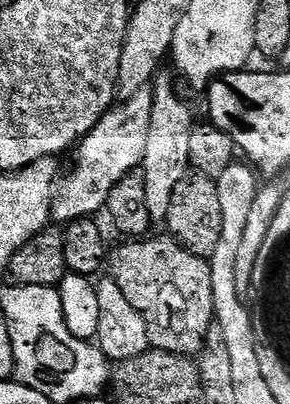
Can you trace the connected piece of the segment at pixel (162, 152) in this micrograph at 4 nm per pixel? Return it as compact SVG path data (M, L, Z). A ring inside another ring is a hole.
M165 73L157 74L151 84L154 93L154 104L150 113L149 136L146 137L146 152L140 166L140 170L146 180L145 196L146 209L149 210L153 224L162 225L167 222L171 194L174 188L189 174L191 163L190 155L190 133L195 127L192 113L189 107L176 93L176 87L172 84L173 76Z

